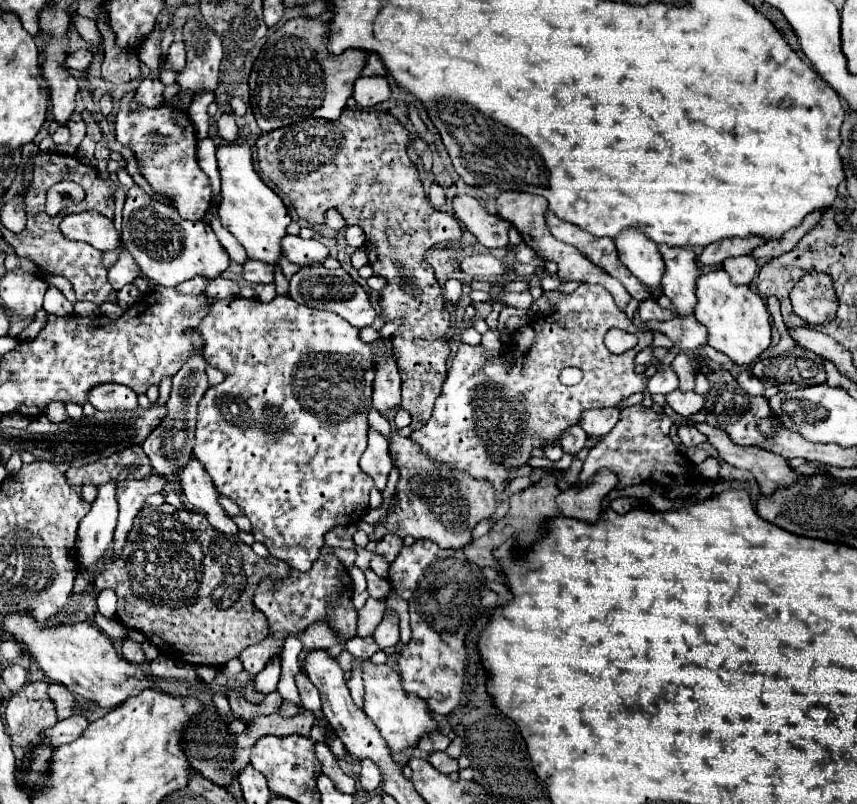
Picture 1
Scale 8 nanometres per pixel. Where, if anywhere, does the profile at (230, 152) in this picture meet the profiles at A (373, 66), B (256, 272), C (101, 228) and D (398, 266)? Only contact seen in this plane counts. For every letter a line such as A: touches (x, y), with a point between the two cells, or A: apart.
A: apart
B: touches (263, 261)
C: apart
D: touches (259, 173)

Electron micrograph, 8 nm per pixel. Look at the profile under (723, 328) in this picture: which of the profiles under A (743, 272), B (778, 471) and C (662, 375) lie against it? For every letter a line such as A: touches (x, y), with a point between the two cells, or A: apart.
A: touches (731, 278)
B: apart
C: apart

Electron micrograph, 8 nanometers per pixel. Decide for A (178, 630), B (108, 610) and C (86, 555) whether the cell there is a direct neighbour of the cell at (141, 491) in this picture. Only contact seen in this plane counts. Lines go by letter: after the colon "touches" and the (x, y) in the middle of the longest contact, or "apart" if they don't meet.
A: touches (128, 531)
B: apart
C: touches (117, 514)

